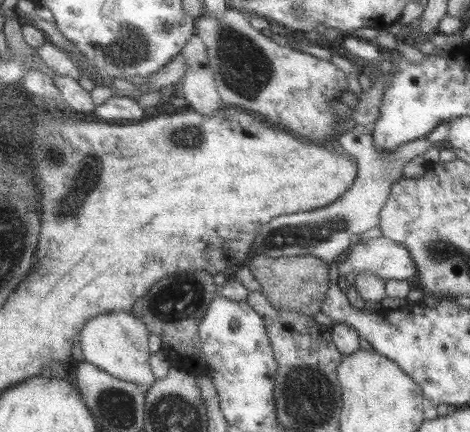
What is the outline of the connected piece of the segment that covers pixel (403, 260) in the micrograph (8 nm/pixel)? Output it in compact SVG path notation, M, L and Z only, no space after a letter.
M385 237L359 240L336 261L341 272L370 272L388 280L413 280L418 275L410 252L401 244Z

